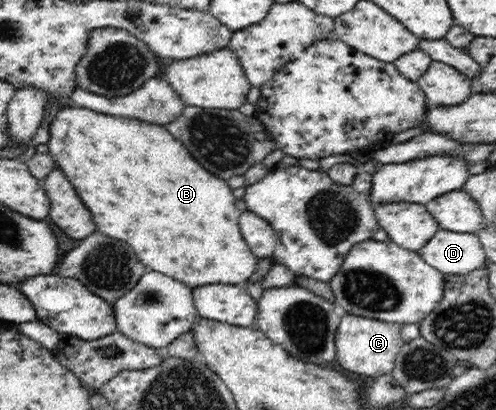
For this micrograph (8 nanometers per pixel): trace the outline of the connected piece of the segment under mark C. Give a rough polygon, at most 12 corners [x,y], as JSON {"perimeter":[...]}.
{"perimeter":[[341,313],[336,359],[351,373],[391,374],[401,325]]}

